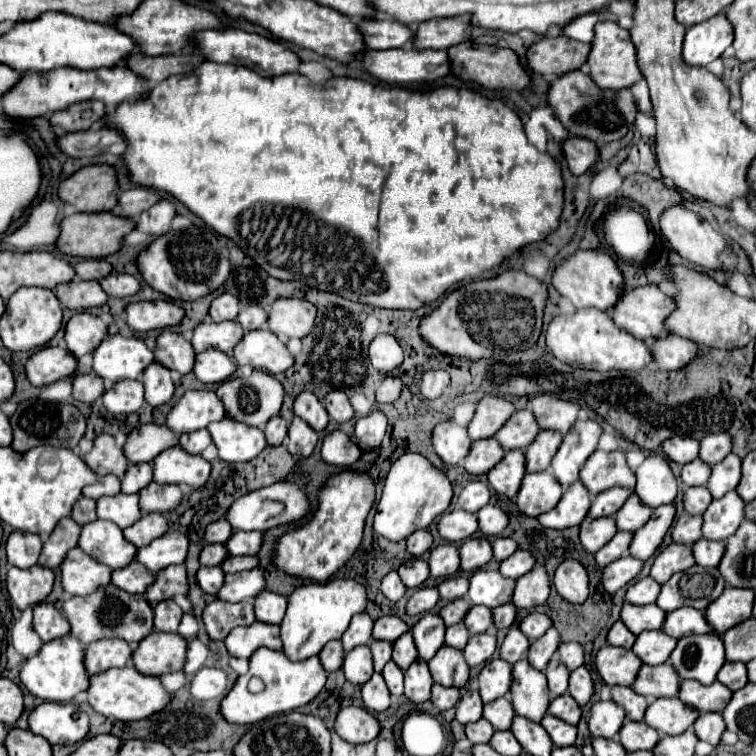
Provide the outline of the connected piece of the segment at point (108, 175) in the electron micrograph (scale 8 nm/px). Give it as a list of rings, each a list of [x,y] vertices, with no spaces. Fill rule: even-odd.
[[[86,165],[62,181],[60,199],[82,213],[112,211],[118,205],[118,179],[110,165]]]

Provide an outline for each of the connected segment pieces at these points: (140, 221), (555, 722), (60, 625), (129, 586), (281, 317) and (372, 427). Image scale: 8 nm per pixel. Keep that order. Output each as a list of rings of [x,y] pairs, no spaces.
[[[160,201],[136,219],[136,229],[150,233],[154,237],[164,235],[170,231],[174,215],[176,215],[176,205],[172,201]]]
[[[546,715],[546,719],[542,719],[542,727],[548,731],[554,745],[558,747],[568,747],[568,745],[574,745],[576,741],[576,733],[578,733],[576,727],[554,715]]]
[[[40,603],[34,607],[34,631],[42,641],[52,641],[66,637],[70,633],[70,623],[54,605]]]
[[[134,561],[132,567],[126,567],[124,571],[114,571],[114,579],[112,583],[116,587],[120,587],[126,593],[136,593],[136,595],[144,595],[146,589],[156,581],[156,575],[150,573],[142,563]]]
[[[278,299],[272,305],[272,313],[268,317],[268,327],[282,341],[292,337],[306,337],[316,325],[316,305],[306,299]]]
[[[374,411],[368,417],[358,419],[354,425],[354,437],[358,447],[362,447],[362,451],[372,451],[374,447],[380,447],[386,435],[386,427],[388,421],[382,411]]]

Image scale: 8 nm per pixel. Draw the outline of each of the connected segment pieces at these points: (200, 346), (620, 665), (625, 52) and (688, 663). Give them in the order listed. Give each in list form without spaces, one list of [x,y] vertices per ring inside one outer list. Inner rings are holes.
[[[204,321],[194,329],[192,335],[192,345],[194,351],[206,351],[206,349],[220,349],[226,355],[232,355],[232,349],[242,341],[244,329],[240,327],[238,321]]]
[[[604,645],[596,655],[596,669],[606,685],[634,685],[642,659],[630,649]]]
[[[614,21],[598,23],[594,31],[596,31],[596,37],[592,41],[588,65],[590,65],[590,75],[598,83],[598,87],[620,91],[620,89],[632,87],[636,81],[640,81],[642,73],[640,73],[638,63],[636,63],[636,47],[630,41],[630,33]]]
[[[690,635],[678,641],[670,663],[682,679],[696,679],[704,685],[714,683],[720,667],[726,663],[724,643],[718,635]]]

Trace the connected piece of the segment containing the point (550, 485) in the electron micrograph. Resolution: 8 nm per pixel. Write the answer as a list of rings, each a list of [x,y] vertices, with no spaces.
[[[552,471],[526,473],[522,487],[518,491],[518,509],[524,515],[538,517],[552,511],[562,497],[562,485]]]

